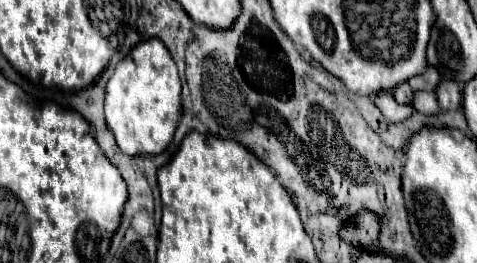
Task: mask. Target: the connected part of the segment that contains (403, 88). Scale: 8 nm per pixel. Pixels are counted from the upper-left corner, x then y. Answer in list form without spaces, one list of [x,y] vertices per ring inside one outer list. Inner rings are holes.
[[[402,83],[396,87],[394,91],[394,99],[402,105],[412,105],[412,99],[414,99],[414,89],[408,85],[408,83]]]

